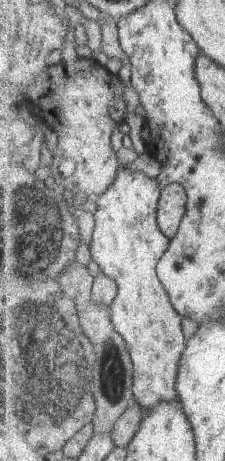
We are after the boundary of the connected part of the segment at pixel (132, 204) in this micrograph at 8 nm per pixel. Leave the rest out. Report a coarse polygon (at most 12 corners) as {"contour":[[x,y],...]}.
{"contour":[[125,165],[92,210],[91,259],[145,410],[178,398],[188,343],[157,266],[158,177]]}

